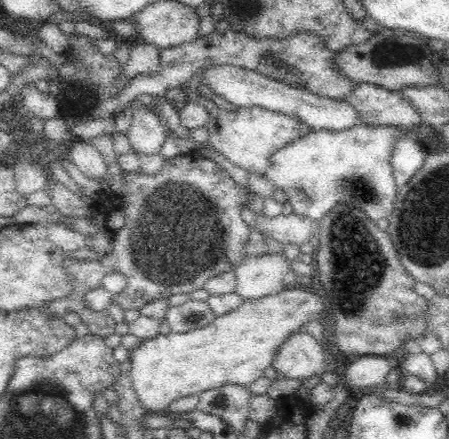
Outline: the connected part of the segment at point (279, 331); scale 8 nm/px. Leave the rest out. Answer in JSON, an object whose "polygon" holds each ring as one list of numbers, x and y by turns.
{"polygon":[[290,283,282,292,259,299,249,299,232,312,217,316,217,319,206,328,184,333,171,332,164,336,160,334,154,340,142,341,130,351,129,361,133,389,144,412,163,414,175,400,189,396,198,397,201,392,226,383,251,385,254,380,262,377,263,372,270,366,274,350,278,349,291,333,302,330,308,322,319,318,324,312,323,308,322,298,316,293]]}

